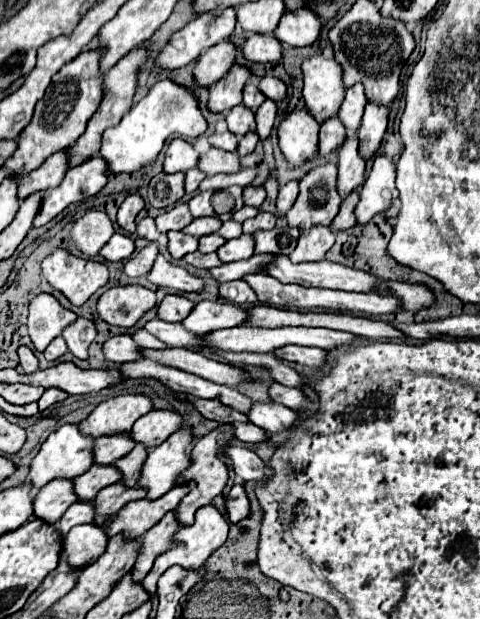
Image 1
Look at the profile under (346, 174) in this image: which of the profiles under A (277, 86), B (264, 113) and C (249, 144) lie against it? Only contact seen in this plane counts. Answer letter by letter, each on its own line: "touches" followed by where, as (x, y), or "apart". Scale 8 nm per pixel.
A: apart
B: apart
C: apart

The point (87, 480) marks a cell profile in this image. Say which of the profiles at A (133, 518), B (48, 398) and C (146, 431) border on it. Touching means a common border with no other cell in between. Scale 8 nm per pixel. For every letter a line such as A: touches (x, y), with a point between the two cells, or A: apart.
A: apart
B: apart
C: apart

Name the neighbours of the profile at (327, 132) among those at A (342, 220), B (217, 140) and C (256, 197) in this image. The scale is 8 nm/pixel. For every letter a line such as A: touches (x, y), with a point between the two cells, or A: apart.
A: apart
B: apart
C: apart

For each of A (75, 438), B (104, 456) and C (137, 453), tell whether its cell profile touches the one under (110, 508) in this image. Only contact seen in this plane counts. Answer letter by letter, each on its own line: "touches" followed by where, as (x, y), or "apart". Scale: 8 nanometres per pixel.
A: apart
B: apart
C: touches (127, 484)

